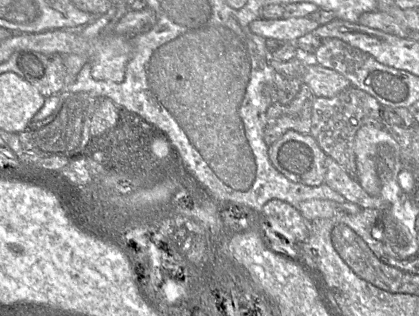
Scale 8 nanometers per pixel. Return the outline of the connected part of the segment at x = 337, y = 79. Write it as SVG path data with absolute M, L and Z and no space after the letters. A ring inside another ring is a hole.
M315 54L313 57L306 58L308 65L301 81L311 88L315 97L334 97L351 86L350 81L343 75L318 64Z

